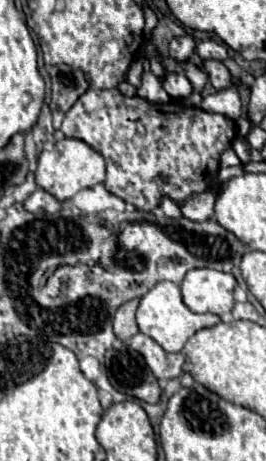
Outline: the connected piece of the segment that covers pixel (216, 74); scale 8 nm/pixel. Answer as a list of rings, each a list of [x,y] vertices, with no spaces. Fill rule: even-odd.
[[[205,60],[205,70],[209,74],[209,82],[215,90],[227,90],[233,86],[233,78],[231,72],[227,70],[227,66],[223,62],[217,60]]]

